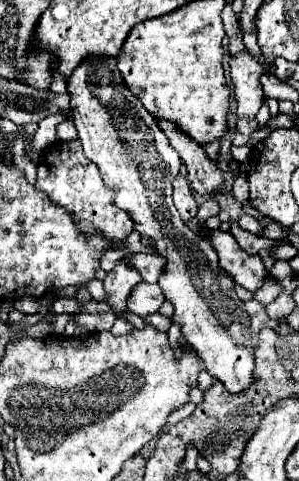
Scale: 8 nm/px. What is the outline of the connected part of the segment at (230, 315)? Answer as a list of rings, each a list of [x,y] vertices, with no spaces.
[[[109,56],[85,58],[85,62],[81,62],[81,66],[77,66],[77,70],[73,70],[73,74],[67,78],[67,90],[73,106],[71,120],[79,132],[85,156],[99,166],[103,182],[117,192],[113,198],[115,206],[129,212],[135,230],[139,230],[141,236],[147,236],[151,240],[151,246],[157,250],[157,254],[165,256],[167,264],[165,264],[165,274],[161,274],[159,278],[159,286],[165,298],[175,308],[171,320],[181,326],[183,338],[195,348],[207,372],[213,374],[213,378],[221,380],[231,394],[239,394],[251,384],[251,370],[255,364],[253,340],[257,340],[263,326],[277,328],[279,320],[269,318],[263,304],[255,300],[241,302],[237,298],[235,284],[229,276],[221,272],[217,262],[217,252],[213,250],[213,246],[209,246],[209,240],[197,234],[189,224],[181,220],[171,200],[171,182],[179,174],[181,158],[169,144],[169,138],[157,126],[157,120],[141,106],[141,102],[133,96],[133,92],[123,84],[123,78],[117,70],[117,60]]]

